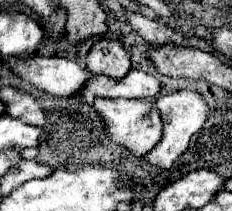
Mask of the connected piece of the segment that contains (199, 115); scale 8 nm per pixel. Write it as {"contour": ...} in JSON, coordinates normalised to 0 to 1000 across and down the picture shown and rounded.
{"contour":[[[754,427],[754,436],[728,436],[694,464],[677,464],[677,512],[685,512],[685,540],[694,540],[694,569],[703,569],[703,654],[694,673],[625,739],[651,777],[685,787],[685,796],[737,796],[754,777],[754,758],[806,711],[815,692],[815,664],[832,635],[849,635],[875,588],[892,578],[892,550],[901,550],[901,502],[875,464],[875,445],[841,436],[841,427]]]}

